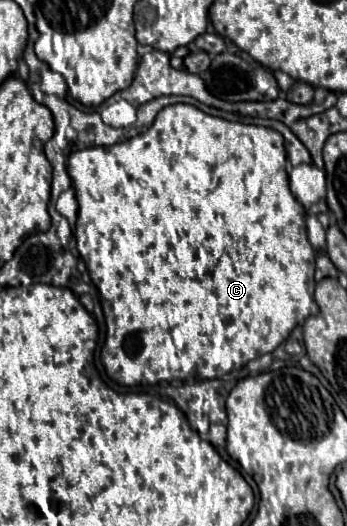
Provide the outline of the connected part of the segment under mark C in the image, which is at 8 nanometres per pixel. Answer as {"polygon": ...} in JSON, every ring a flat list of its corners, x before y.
{"polygon":[[168,105,168,107,164,107,164,109,162,109,162,111,160,111,160,113,158,113,158,115,156,115,156,119,154,119,154,123,152,123,152,127,150,127,150,129,148,129,148,131,144,131,144,133,140,133,140,135,138,135,138,137,132,137,132,139,128,139,128,141,122,141,122,143,116,143,116,145,110,145,110,147,88,147,88,149,82,149,82,151,76,151,76,153,72,153,72,155,70,155,70,159,68,159,68,175,70,175,70,179,72,179,72,187,74,187,74,191,76,191,76,201,78,201,78,219,76,219,76,225,74,225,74,235,76,235,76,241,78,241,78,245,76,245,76,247,78,247,78,251,80,251,80,257,82,257,82,259,84,259,84,263,86,263,86,267,88,267,88,273,90,273,90,279,92,279,92,283,94,283,94,285,96,285,96,289,98,289,98,285,100,285,100,291,98,291,98,293,100,293,100,301,102,301,102,311,104,311,104,319,106,319,106,341,104,341,104,347,102,347,102,353,100,353,100,359,102,359,102,363,104,363,104,367,106,367,106,373,108,373,108,377,110,377,110,379,114,379,114,381,116,381,116,383,120,383,120,385,146,385,146,383,150,383,150,385,154,385,154,383,162,383,162,381,172,381,172,379,190,379,190,377,204,377,204,379,216,379,216,377,222,377,222,375,226,375,226,373,230,373,230,371,232,371,232,369,240,369,240,367,242,367,242,365,246,365,246,363,248,363,248,361,252,361,252,359,256,359,256,357,260,357,260,355,264,355,264,353,272,353,272,351,274,351,274,349,276,349,276,347,278,347,278,345,280,345,280,343,282,343,282,341,286,341,286,337,288,337,288,335,290,335,290,331,292,331,292,329,294,329,294,327,296,327,296,325,298,325,298,323,302,323,302,321,304,321,304,319,306,319,306,317,310,317,310,315,314,315,314,313,316,313,316,311,318,311,318,305,316,305,316,303,314,303,314,297,312,297,312,287,310,287,310,285,312,285,312,283,314,283,314,281,312,281,312,279,314,279,314,269,316,269,316,251,314,251,314,247,312,247,312,245,310,245,310,241,308,241,308,237,306,237,306,221,304,221,304,215,306,215,306,209,304,209,304,207,302,207,302,205,300,205,300,203,298,203,298,201,296,201,296,197,292,197,292,191,290,191,290,185,288,185,288,173,286,173,286,149,284,149,284,137,282,137,282,135,280,135,280,133,278,133,278,131,274,131,274,129,268,129,268,127,258,127,258,125,244,125,244,123,234,123,234,121,226,121,226,119,220,119,220,117,212,117,212,115,206,115,206,113,202,113,202,111,200,111,200,109,198,109,198,107,194,107,194,105]]}

